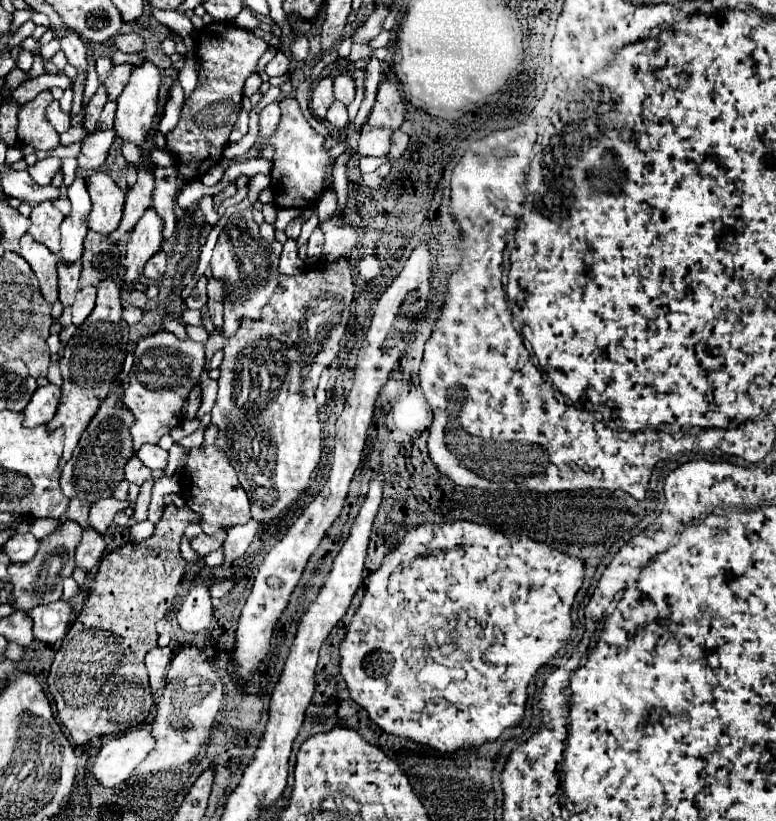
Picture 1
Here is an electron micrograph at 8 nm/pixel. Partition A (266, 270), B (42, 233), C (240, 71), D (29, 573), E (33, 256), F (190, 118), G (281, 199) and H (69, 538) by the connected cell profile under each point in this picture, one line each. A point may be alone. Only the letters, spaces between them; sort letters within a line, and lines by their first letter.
A
B
C F
D H
E
G

